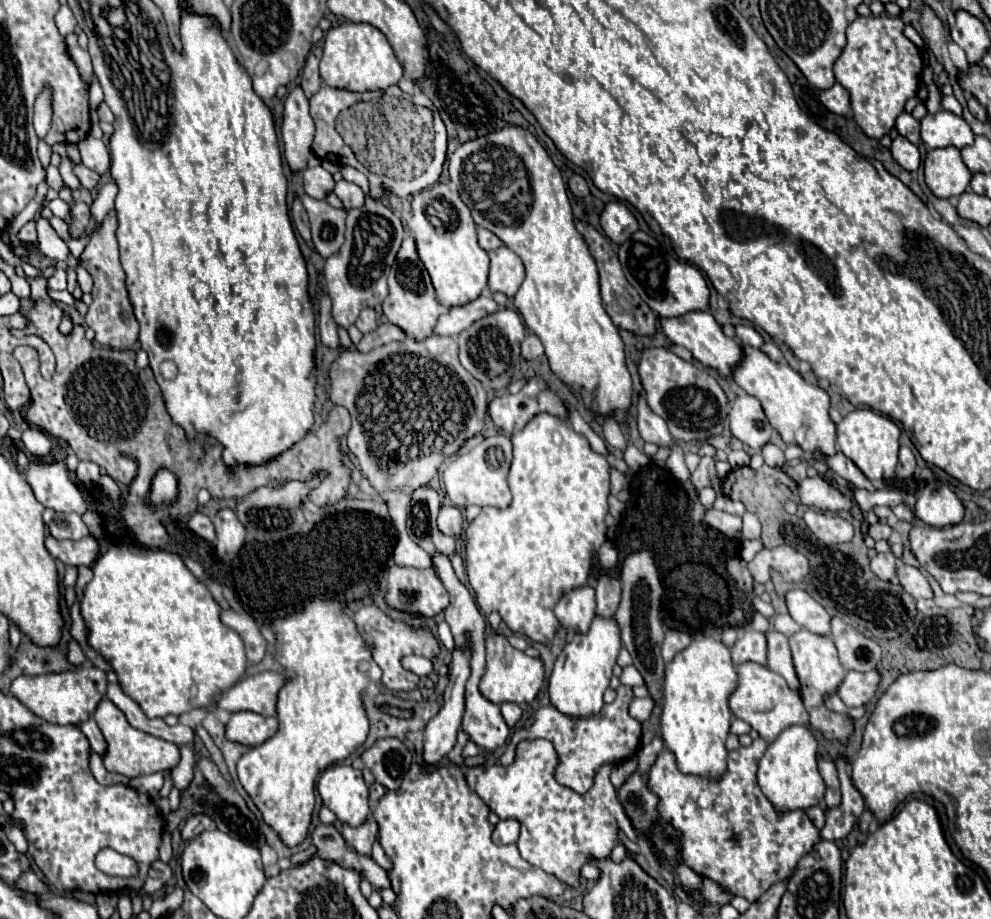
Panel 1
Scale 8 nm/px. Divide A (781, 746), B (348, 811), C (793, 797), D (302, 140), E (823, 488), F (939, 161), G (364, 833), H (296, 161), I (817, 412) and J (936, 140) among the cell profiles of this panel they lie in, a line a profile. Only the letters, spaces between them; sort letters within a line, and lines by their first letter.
A C
B
D H
E
F
G
I
J

